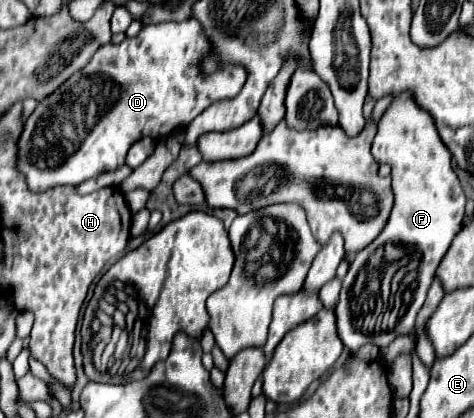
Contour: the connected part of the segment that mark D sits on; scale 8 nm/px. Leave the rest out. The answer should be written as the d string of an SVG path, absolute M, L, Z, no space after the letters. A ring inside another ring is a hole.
M189 18L189 20L183 20L183 22L159 22L159 24L149 24L149 26L143 26L143 30L135 36L135 38L125 38L121 44L107 44L107 46L101 46L95 56L91 58L91 62L75 72L65 84L61 84L49 98L45 98L43 102L37 104L35 112L27 118L25 126L23 126L23 132L19 136L19 142L17 142L17 170L25 176L27 180L27 186L31 192L45 192L49 188L55 188L55 186L61 186L61 184L69 184L69 186L75 186L75 184L81 184L83 180L89 180L89 178L95 178L99 174L105 174L105 172L113 172L117 168L121 168L125 164L125 156L131 148L133 142L137 142L139 138L143 136L149 136L149 138L163 138L163 136L169 136L171 132L187 126L199 112L203 112L209 104L217 102L217 100L223 100L223 98L233 98L235 94L241 92L243 84L245 84L245 78L247 78L247 72L243 66L225 66L221 70L217 70L215 74L209 74L209 76L203 76L197 68L199 64L199 58L207 52L207 38L203 36L203 32L199 30L199 22Z

